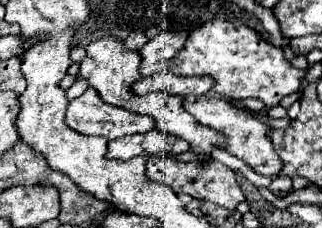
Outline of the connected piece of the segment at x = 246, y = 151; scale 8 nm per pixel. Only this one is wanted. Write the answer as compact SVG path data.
M199 96L195 100L183 100L183 106L185 110L203 126L209 126L213 130L217 130L219 134L225 136L225 140L219 144L219 148L227 150L229 154L241 158L245 164L249 164L257 174L263 174L263 176L269 176L273 178L273 182L269 184L269 192L275 194L277 198L281 198L281 194L289 194L293 190L291 186L291 180L289 178L279 178L279 168L281 168L281 162L279 162L279 156L275 154L273 150L273 142L267 138L267 124L259 122L257 118L253 118L251 114L235 108L229 100L223 100L223 98L213 98L213 96Z

